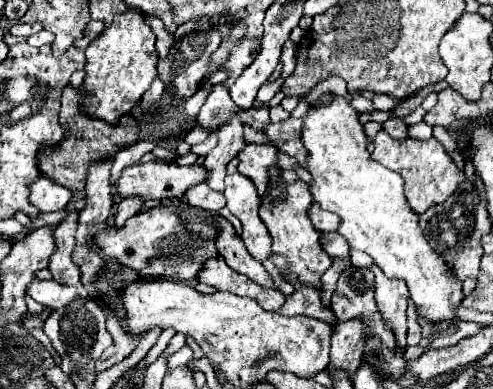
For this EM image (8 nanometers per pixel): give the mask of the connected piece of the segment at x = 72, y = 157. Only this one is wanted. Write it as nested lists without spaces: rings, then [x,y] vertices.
[[[66,86],[62,92],[62,124],[66,128],[66,136],[62,140],[62,144],[50,146],[46,148],[40,156],[38,156],[38,168],[42,172],[42,176],[50,178],[52,182],[66,186],[72,192],[82,192],[84,190],[84,182],[86,182],[86,168],[90,162],[104,158],[104,156],[114,156],[120,148],[138,142],[138,126],[136,120],[130,116],[130,122],[120,122],[116,126],[98,120],[98,118],[88,118],[88,114],[82,112],[82,88],[74,88],[74,86]]]

